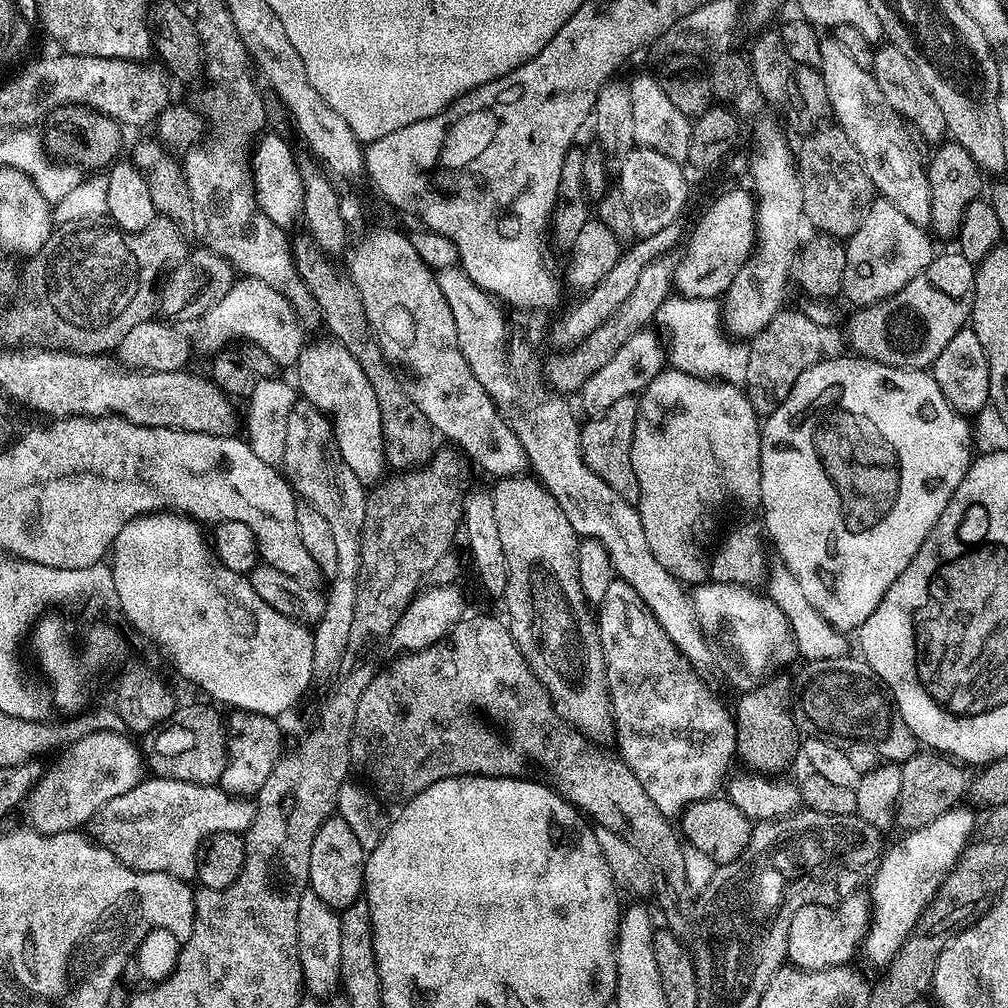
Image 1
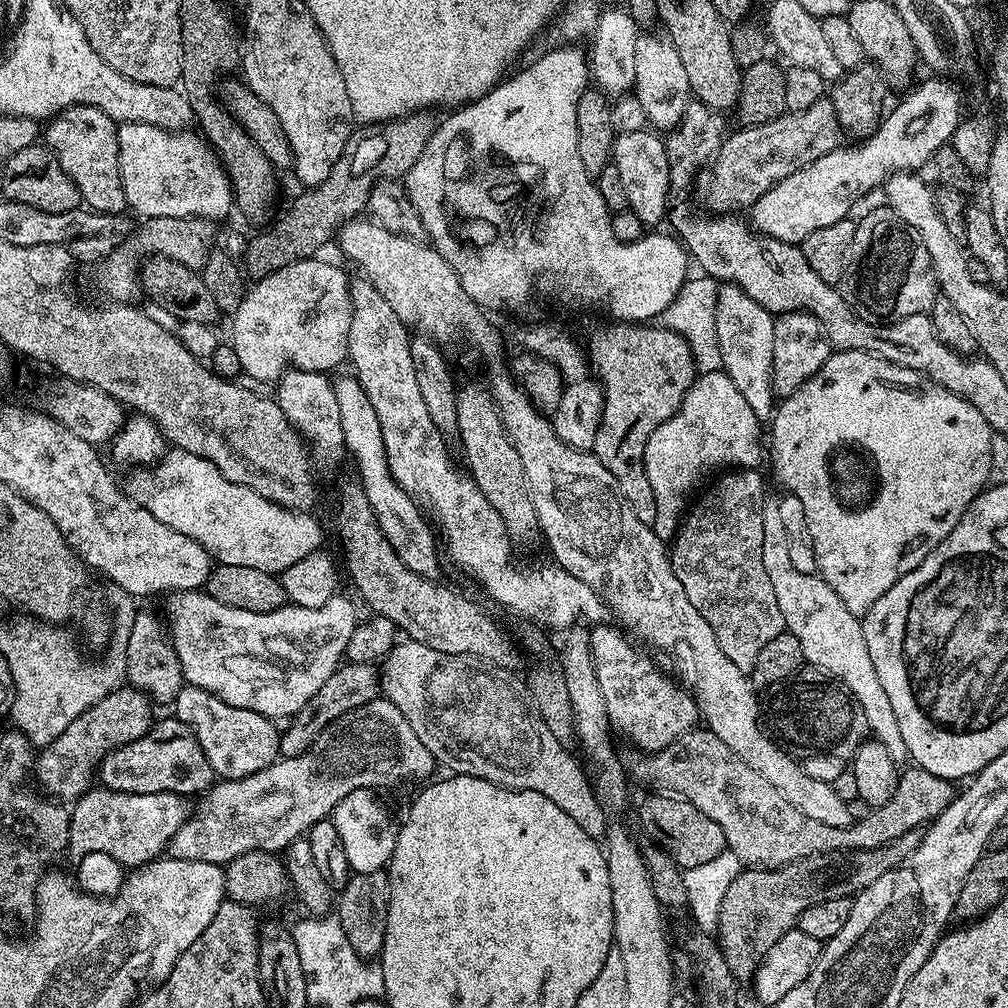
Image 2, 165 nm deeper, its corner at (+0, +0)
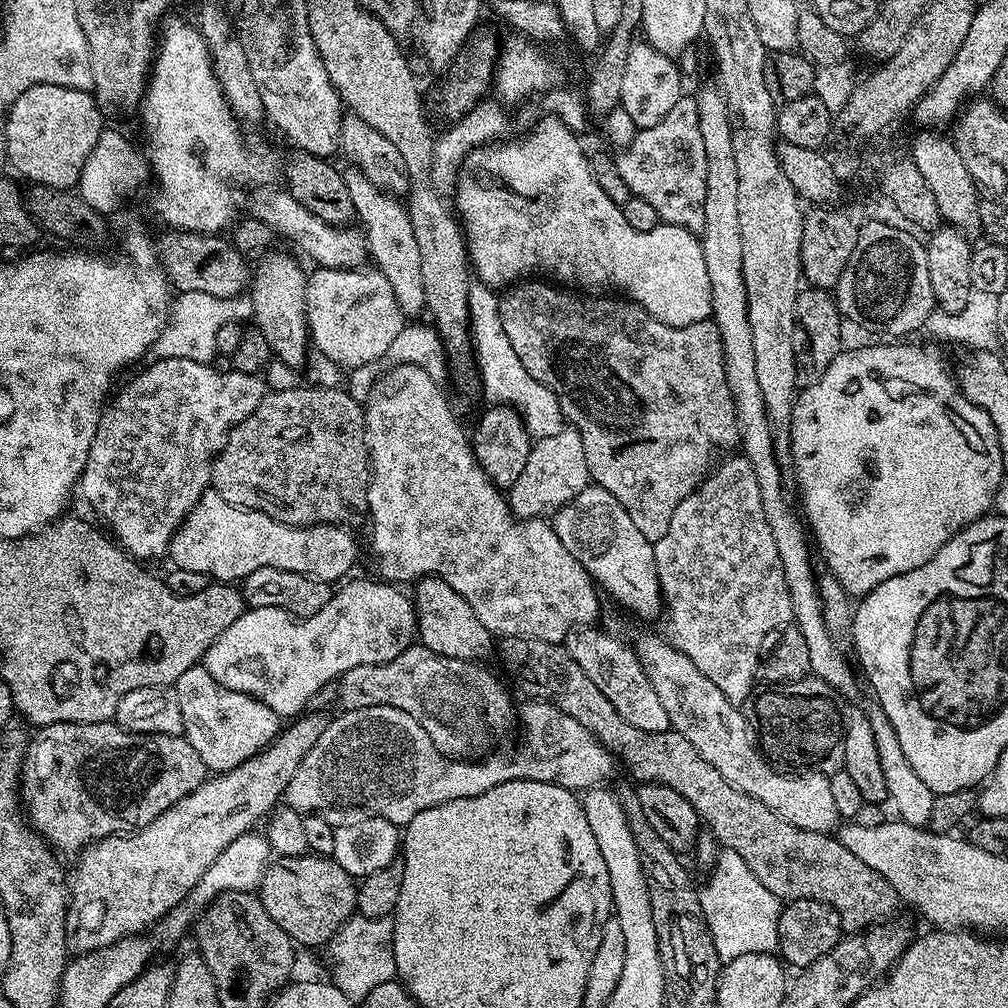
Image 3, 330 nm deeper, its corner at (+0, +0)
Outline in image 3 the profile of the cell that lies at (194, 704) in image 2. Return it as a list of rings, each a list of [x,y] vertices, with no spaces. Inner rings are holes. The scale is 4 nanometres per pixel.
[[[203,666],[186,670],[186,674],[176,680],[174,691],[178,707],[182,710],[182,735],[190,742],[190,746],[194,746],[194,750],[198,750],[198,758],[202,758],[209,773],[234,770],[234,766],[246,762],[268,747],[282,729],[282,717],[270,710],[264,701],[222,686],[210,678]]]

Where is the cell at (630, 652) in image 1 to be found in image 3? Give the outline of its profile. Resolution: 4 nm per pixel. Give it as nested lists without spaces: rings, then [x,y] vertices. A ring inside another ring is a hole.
[[[585,626],[573,630],[566,637],[566,647],[570,658],[578,662],[578,666],[598,686],[598,690],[606,696],[618,714],[638,731],[666,732],[669,731],[668,715],[658,702],[658,694],[654,694],[654,686],[646,678],[640,660],[631,647],[628,648],[620,640],[615,640],[608,632],[603,632],[600,626]]]

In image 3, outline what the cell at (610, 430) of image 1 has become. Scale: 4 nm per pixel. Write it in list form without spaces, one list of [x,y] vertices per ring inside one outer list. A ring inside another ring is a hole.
[[[536,278],[509,287],[500,296],[500,317],[502,330],[506,330],[506,338],[510,338],[510,346],[514,346],[514,354],[518,354],[518,362],[526,366],[526,374],[542,382],[542,386],[546,386],[555,396],[560,397],[560,409],[565,421],[576,429],[582,440],[582,454],[586,454],[586,470],[591,483],[597,488],[610,490],[610,494],[618,498],[626,514],[630,514],[630,522],[634,522],[634,530],[638,530],[642,538],[653,542],[663,538],[670,530],[670,518],[674,518],[674,510],[678,510],[678,502],[682,502],[691,492],[695,492],[713,467],[712,452],[724,452],[727,448],[737,447],[740,444],[740,427],[734,398],[726,382],[722,334],[718,334],[715,320],[709,318],[702,322],[694,322],[690,326],[670,326],[654,318],[642,306],[638,306],[630,299],[613,298],[608,294],[577,294],[555,283],[541,282]]]

